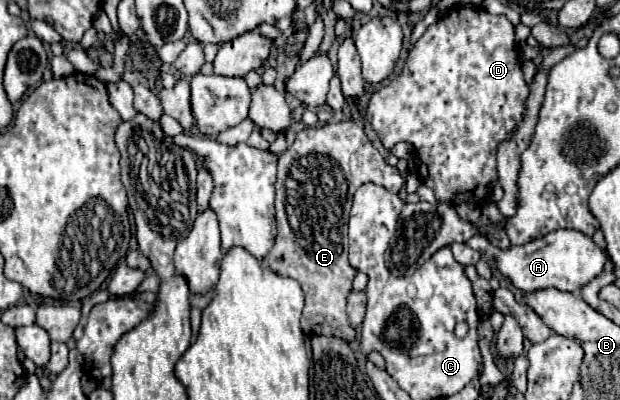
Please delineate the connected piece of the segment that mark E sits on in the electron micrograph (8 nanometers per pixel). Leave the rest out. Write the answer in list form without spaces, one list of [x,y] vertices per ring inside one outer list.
[[[354,120],[328,122],[318,128],[308,128],[296,134],[296,140],[278,160],[278,180],[276,180],[276,242],[268,256],[264,258],[272,270],[284,276],[292,276],[302,284],[306,294],[306,306],[302,312],[304,334],[324,334],[336,336],[346,342],[356,338],[356,330],[348,324],[346,316],[346,296],[352,290],[352,280],[356,270],[348,266],[348,214],[352,206],[354,192],[364,182],[376,182],[388,190],[402,190],[404,178],[396,166],[390,166],[384,156],[374,148],[364,128]]]

